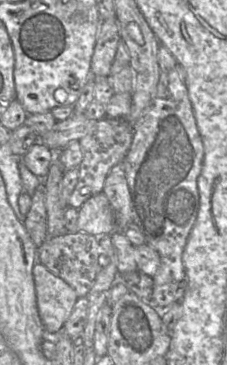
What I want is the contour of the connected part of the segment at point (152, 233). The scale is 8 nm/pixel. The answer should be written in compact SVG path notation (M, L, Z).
M160 43L158 49L159 80L155 98L134 124L131 146L122 162L131 195L131 221L145 236L146 244L160 256L160 266L153 276L151 304L165 310L181 302L186 292L183 253L199 209L198 178L203 164L203 144L189 98L184 74L171 52Z

